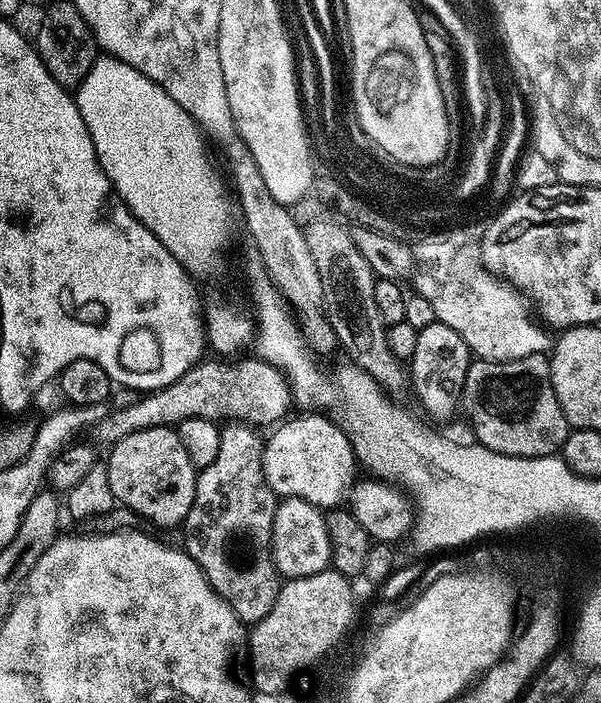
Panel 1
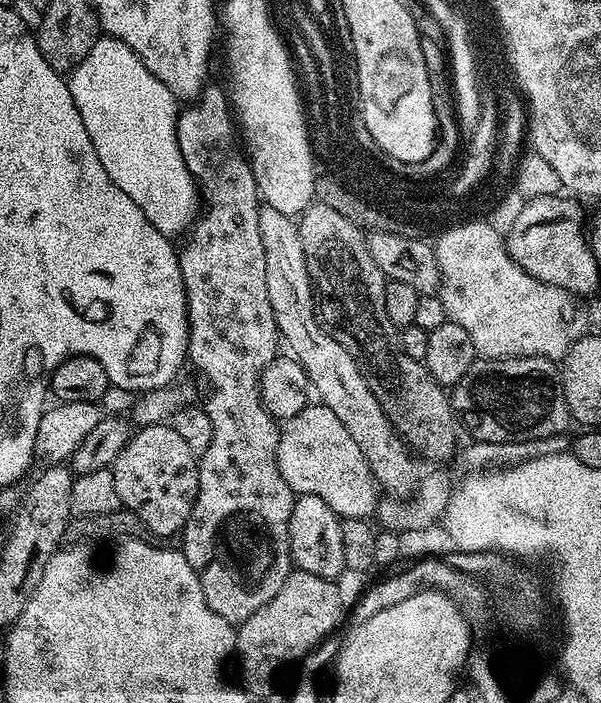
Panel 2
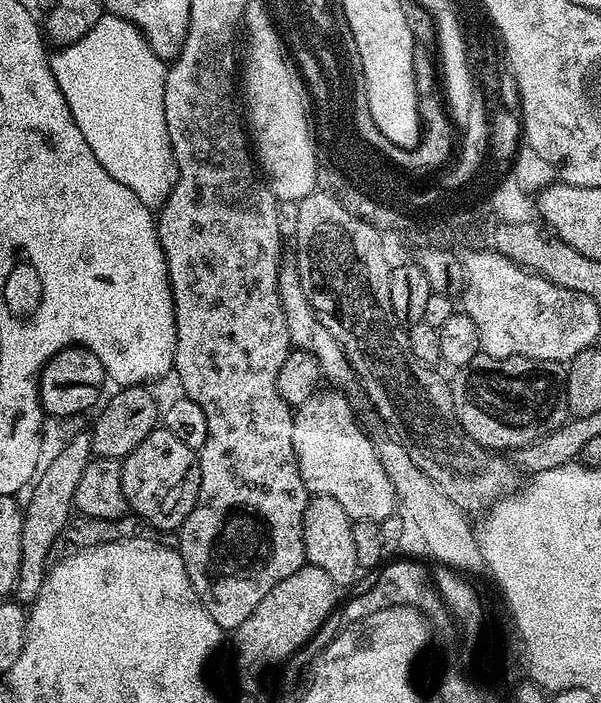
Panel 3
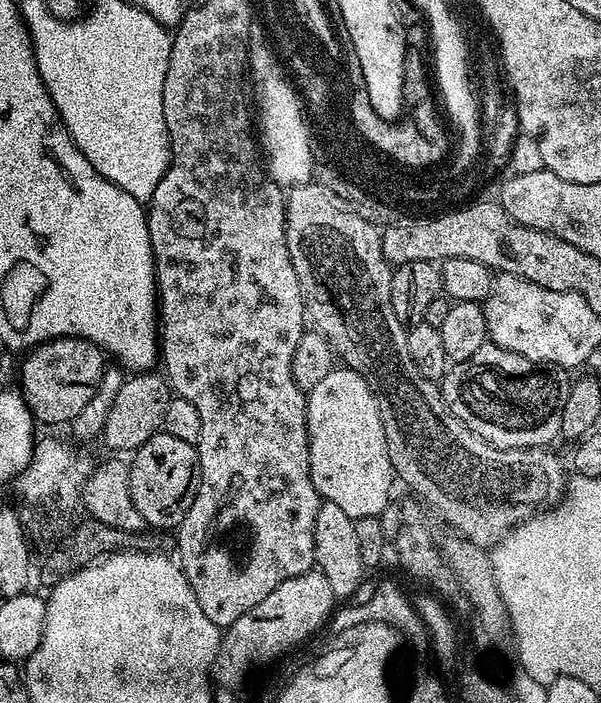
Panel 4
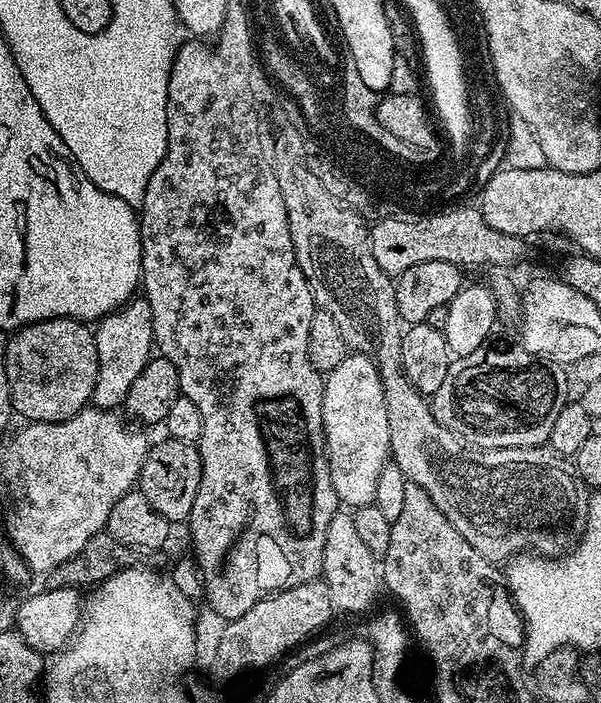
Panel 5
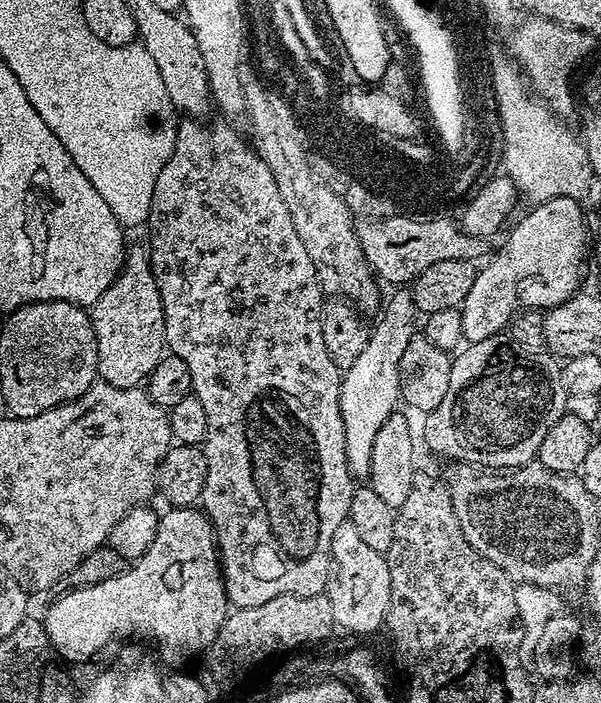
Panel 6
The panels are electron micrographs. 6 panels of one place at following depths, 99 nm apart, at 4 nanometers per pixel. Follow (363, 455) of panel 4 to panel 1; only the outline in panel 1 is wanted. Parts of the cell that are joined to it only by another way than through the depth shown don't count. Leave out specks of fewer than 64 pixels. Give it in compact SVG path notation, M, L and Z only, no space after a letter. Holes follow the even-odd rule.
M293 415L273 427L272 437L264 440L264 477L277 497L302 498L321 510L331 510L345 499L345 492L354 480L352 468L357 467L356 457L344 432L327 415L300 415L304 416Z

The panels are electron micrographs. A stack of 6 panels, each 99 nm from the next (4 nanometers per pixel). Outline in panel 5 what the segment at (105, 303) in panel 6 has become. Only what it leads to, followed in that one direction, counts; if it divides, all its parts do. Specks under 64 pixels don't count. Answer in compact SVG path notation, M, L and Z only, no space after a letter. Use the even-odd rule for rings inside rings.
M133 298L124 307L109 312L95 325L94 331L98 350L98 378L91 403L105 410L116 410L123 405L130 386L134 386L134 378L142 374L154 352L152 311L147 299Z

